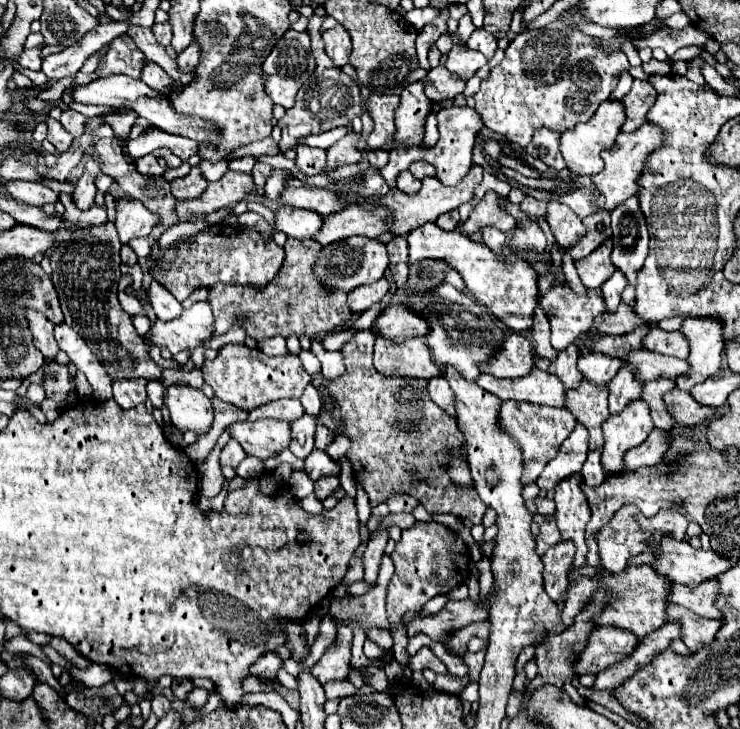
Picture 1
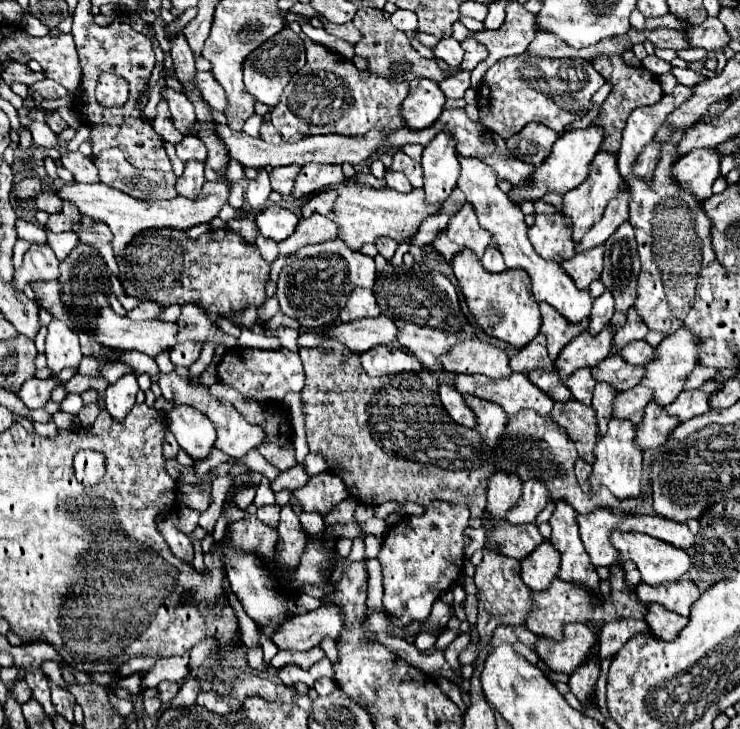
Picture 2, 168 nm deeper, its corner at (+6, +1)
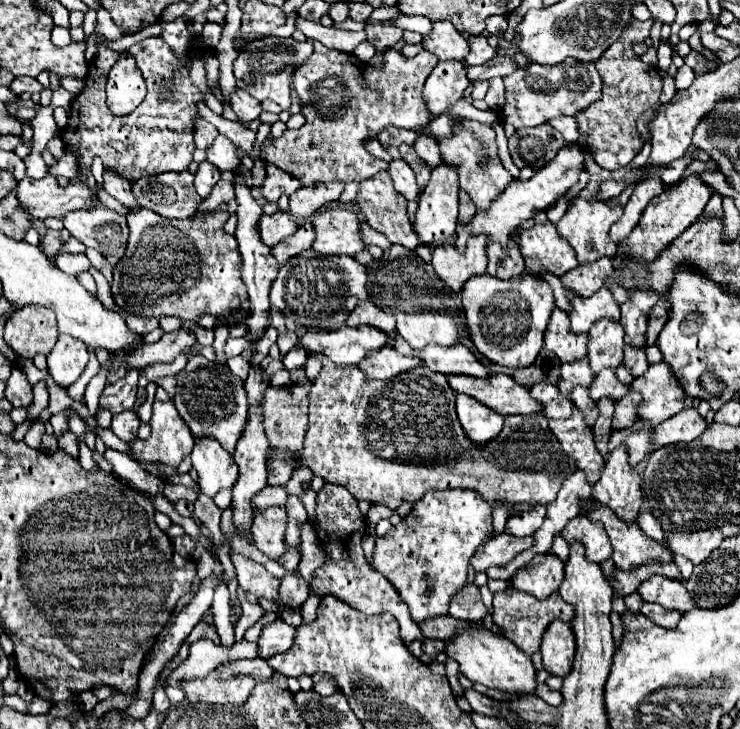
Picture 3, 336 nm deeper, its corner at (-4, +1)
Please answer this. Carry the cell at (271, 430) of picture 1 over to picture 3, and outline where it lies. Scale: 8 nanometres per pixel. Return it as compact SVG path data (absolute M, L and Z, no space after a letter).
M204 357L190 359L186 369L178 373L178 391L174 395L174 405L196 439L200 439L200 435L208 435L216 439L228 453L234 451L236 441L240 439L246 425L248 407L244 381L232 375L226 365L212 363Z

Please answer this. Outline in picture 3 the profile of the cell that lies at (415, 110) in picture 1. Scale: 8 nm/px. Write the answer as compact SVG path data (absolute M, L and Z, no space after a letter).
M440 61L426 79L424 85L424 103L432 115L444 113L454 105L470 85L466 63Z

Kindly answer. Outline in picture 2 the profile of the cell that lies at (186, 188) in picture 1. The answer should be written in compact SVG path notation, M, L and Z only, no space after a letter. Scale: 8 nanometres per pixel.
M190 161L190 163L186 163L182 177L178 177L178 181L176 181L176 191L182 197L194 199L194 195L200 193L204 181L206 181L204 179L204 163Z

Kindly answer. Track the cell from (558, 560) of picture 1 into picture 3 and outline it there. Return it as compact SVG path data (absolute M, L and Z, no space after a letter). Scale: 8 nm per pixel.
M544 553L536 555L532 563L522 567L512 577L510 585L518 591L534 595L536 599L546 599L548 595L558 591L562 581L564 581L564 563L554 553Z

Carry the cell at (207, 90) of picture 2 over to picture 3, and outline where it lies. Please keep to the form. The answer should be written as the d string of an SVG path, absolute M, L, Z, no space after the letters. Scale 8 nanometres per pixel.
M238 89L232 95L232 109L240 117L240 121L252 121L252 119L260 117L260 113L262 113L260 101L258 99L252 99L252 95L248 95L242 89Z

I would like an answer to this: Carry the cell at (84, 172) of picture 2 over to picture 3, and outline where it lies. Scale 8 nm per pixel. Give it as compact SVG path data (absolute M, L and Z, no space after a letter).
M104 171L104 189L106 189L114 199L118 199L126 209L134 211L134 209L140 207L140 205L136 203L136 197L132 195L132 183L126 181L124 177L120 177L118 173L114 173L114 171Z

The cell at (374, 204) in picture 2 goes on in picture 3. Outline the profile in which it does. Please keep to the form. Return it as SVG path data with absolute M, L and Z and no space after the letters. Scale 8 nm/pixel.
M328 209L310 217L316 227L316 239L312 249L320 255L354 255L364 249L358 227L358 213L348 209Z

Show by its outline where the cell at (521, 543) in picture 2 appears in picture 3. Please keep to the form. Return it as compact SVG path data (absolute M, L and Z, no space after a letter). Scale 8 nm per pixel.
M500 533L496 537L492 537L484 547L480 547L474 553L474 557L470 559L470 565L478 573L478 571L486 571L492 565L510 563L518 553L532 547L532 543L534 543L532 537L516 539L516 537L508 535L508 533Z

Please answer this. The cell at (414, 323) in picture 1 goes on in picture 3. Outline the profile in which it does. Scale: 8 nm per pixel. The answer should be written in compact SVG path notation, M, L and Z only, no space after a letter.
M368 325L360 327L340 327L336 331L314 331L298 337L296 347L306 349L306 353L322 353L336 365L358 365L368 353L374 353L390 343L390 335L372 329Z

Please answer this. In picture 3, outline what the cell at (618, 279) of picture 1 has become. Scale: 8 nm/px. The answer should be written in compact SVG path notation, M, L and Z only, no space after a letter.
M598 321L588 333L588 361L594 375L600 369L616 369L622 363L622 349L624 349L624 331L622 325L612 321Z

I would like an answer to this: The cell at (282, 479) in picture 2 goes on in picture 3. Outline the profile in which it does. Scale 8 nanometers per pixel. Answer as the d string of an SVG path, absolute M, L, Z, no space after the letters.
M264 487L264 491L260 491L256 497L252 497L252 507L258 509L266 509L272 505L284 507L288 495L286 495L286 487Z

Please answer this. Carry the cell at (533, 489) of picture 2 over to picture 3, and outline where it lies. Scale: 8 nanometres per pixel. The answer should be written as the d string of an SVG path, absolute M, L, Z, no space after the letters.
M534 505L528 513L516 513L508 519L504 533L514 535L514 537L528 537L534 535L536 529L542 525L546 515L546 509L542 505Z

